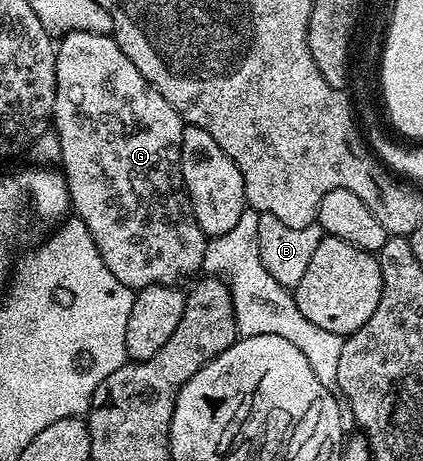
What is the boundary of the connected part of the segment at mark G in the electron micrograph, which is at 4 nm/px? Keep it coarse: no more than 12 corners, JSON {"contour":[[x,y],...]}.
{"contour":[[111,34],[55,52],[71,210],[136,292],[209,238],[185,123]]}

